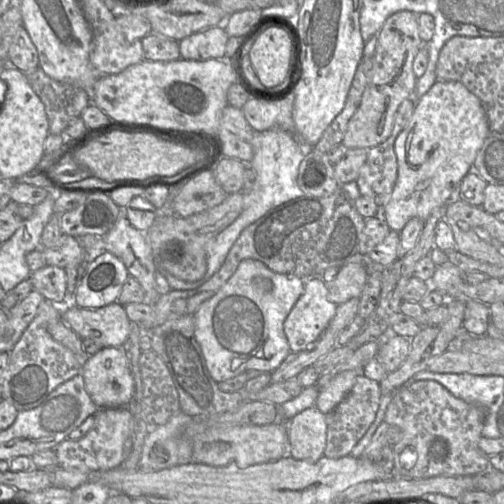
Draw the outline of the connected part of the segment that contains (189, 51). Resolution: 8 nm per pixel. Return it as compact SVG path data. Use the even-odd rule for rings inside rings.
M211 27L194 33L179 43L180 58L204 61L222 58L229 36L222 27Z

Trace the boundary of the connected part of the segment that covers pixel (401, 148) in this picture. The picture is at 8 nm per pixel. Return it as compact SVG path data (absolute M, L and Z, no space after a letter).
M436 81L417 100L409 123L395 140L398 177L389 200L381 208L381 214L389 228L400 232L407 222L414 217L426 222L436 208L446 206L453 198L453 192L460 186L463 178L471 170L474 170L477 153L490 133L486 112L476 95L461 82Z

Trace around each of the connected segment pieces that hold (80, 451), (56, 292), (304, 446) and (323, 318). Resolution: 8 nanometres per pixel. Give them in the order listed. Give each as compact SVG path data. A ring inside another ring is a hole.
M127 407L99 409L93 427L79 440L65 439L53 450L57 465L82 472L106 471L120 467L124 462L124 443L131 438L132 415Z
M48 266L32 272L29 276L34 290L45 299L52 302L61 302L67 292L67 277L65 269L57 266Z
M313 406L285 422L288 455L296 460L318 461L326 447L326 415Z
M320 277L305 280L304 292L284 321L284 332L291 352L299 352L315 342L334 318L337 304L328 297L328 287Z

